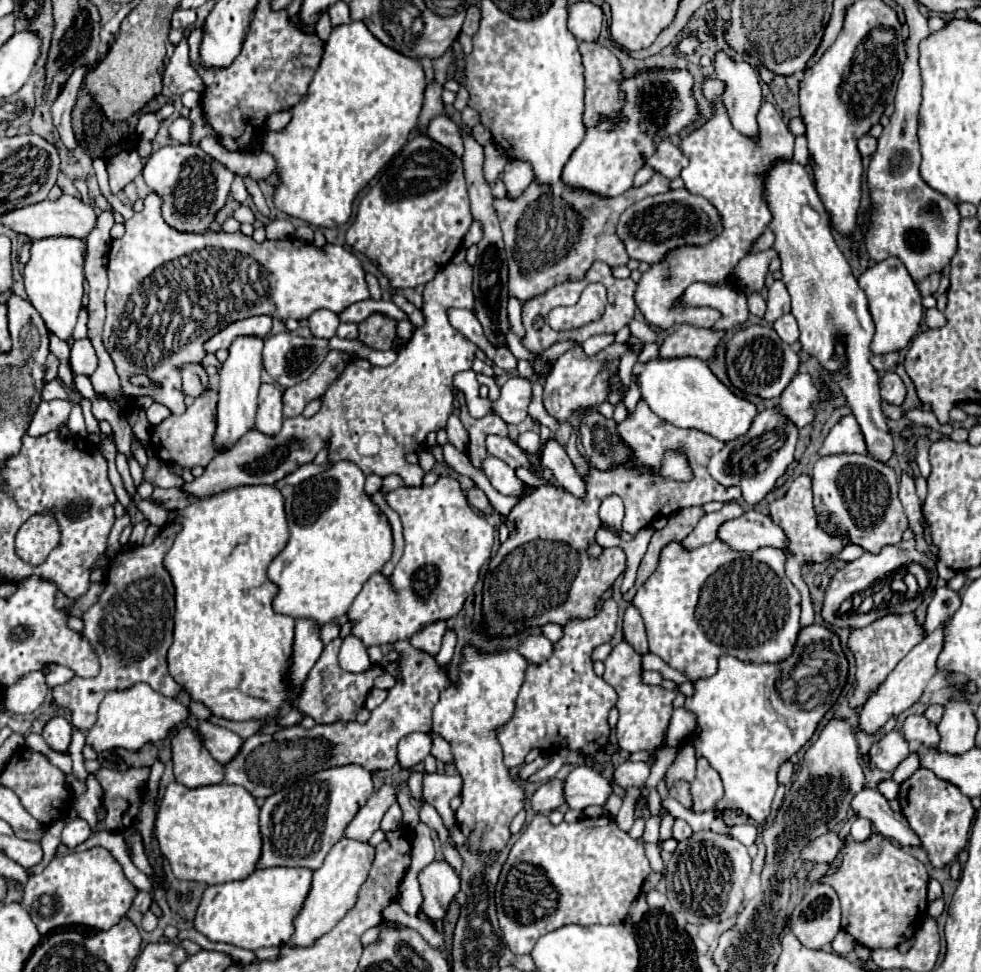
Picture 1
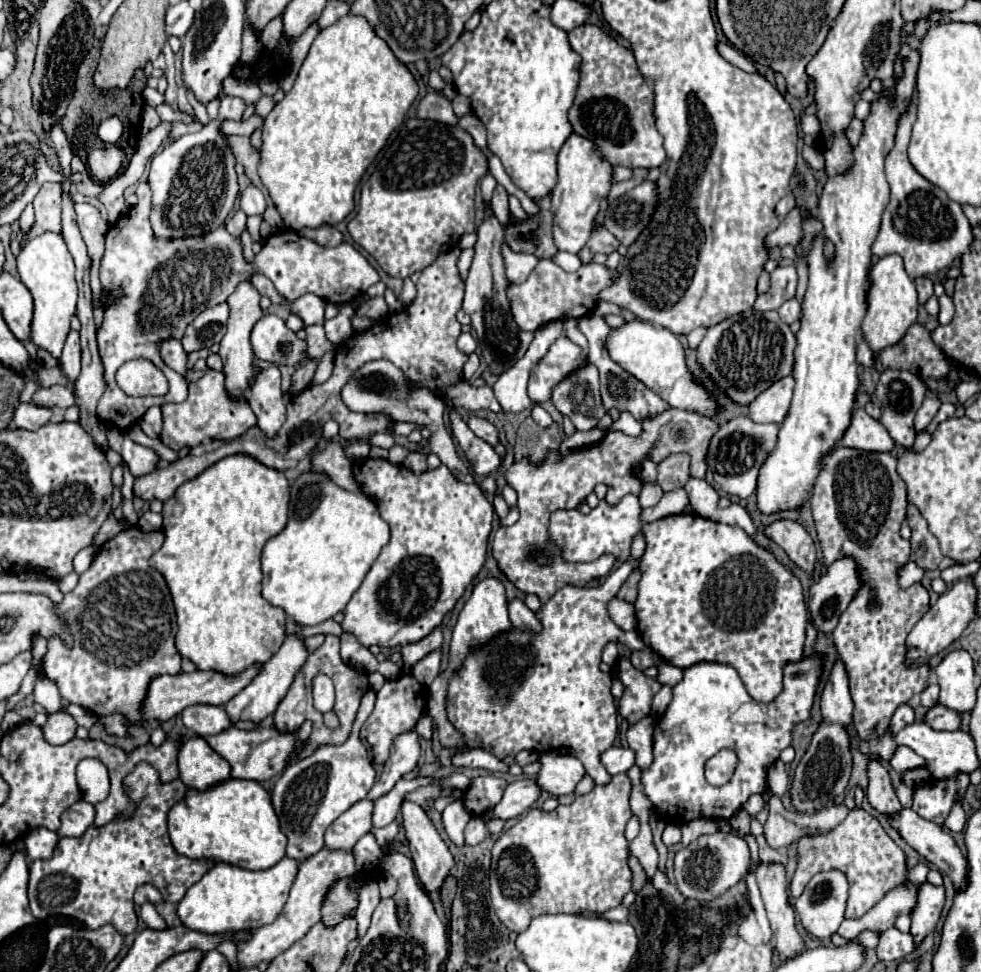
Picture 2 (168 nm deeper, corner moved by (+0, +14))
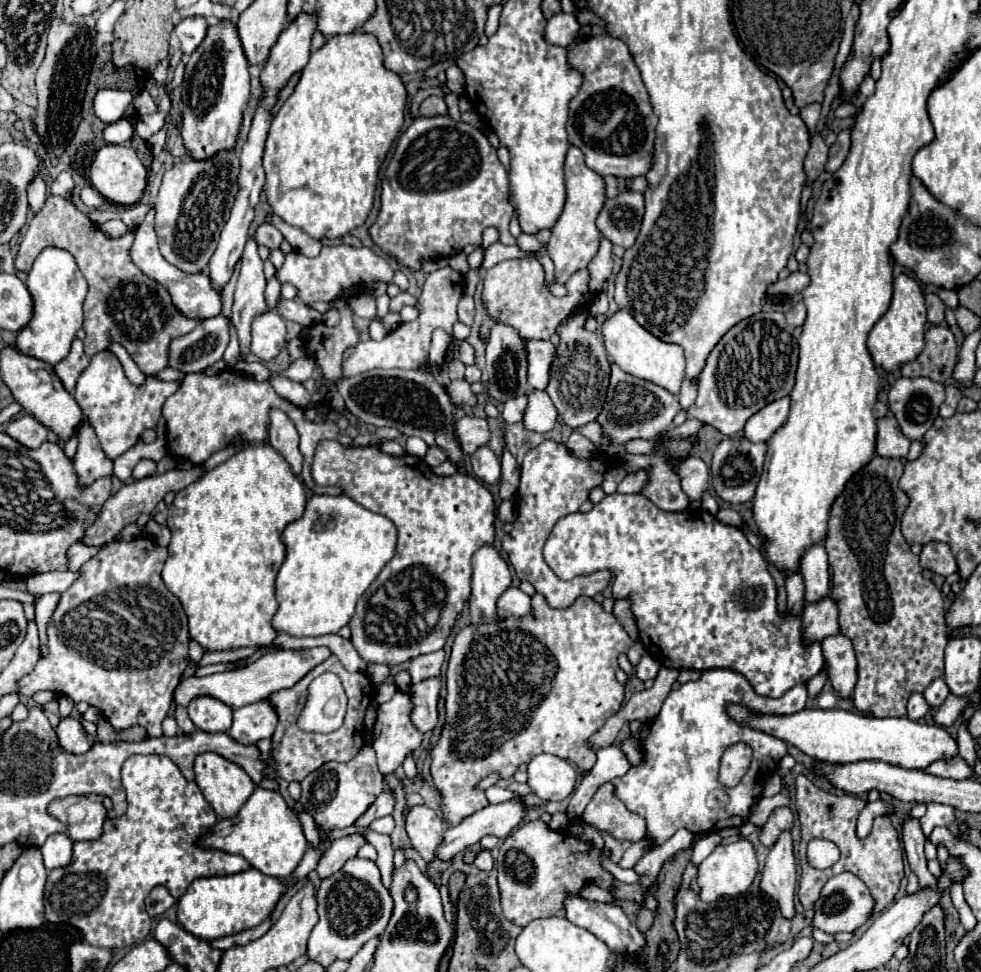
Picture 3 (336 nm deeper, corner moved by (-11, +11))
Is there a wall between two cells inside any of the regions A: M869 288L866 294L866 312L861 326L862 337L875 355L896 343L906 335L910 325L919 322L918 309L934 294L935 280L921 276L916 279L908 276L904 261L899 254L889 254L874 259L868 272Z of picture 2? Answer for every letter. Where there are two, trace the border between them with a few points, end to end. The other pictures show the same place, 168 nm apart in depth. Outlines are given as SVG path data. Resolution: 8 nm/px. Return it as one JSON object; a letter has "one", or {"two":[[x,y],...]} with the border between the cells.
{"A":{"two":[[914,279],[916,296],[921,306]]}}

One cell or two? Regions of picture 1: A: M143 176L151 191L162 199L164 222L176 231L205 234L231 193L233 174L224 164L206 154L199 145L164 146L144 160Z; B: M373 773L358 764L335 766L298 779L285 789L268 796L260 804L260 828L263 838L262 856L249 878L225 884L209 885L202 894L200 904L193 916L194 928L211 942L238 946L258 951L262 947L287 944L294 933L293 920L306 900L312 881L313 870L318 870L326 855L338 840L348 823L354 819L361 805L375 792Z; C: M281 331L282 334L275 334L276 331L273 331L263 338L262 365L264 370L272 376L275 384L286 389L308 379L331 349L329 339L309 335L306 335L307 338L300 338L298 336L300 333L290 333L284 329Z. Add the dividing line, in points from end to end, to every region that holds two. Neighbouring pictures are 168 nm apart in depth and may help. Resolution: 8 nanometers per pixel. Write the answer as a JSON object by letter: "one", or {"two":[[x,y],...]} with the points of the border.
{"A":"one","B":{"two":[[257,869],[282,865],[301,866],[312,871]]},"C":"one"}

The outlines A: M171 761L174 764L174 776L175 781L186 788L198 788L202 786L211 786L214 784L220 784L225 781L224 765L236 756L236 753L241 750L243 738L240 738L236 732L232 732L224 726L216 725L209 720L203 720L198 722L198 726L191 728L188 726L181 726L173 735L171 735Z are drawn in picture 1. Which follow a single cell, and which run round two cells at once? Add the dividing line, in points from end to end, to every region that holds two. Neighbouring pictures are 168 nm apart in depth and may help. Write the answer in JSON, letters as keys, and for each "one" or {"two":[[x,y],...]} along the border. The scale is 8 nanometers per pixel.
{"A":{"two":[[194,728],[201,745],[223,766]]}}

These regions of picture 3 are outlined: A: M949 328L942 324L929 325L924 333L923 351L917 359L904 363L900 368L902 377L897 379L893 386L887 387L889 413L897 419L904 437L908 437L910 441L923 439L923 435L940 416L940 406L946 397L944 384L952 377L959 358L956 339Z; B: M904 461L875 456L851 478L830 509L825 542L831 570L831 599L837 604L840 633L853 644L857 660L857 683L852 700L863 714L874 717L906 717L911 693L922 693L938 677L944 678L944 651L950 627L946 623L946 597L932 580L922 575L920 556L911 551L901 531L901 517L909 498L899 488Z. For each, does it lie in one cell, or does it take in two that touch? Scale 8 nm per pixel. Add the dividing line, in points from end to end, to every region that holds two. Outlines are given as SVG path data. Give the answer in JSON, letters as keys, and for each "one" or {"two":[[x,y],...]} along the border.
{"A":{"two":[[902,376],[910,378],[927,376],[943,384]]},"B":"one"}

